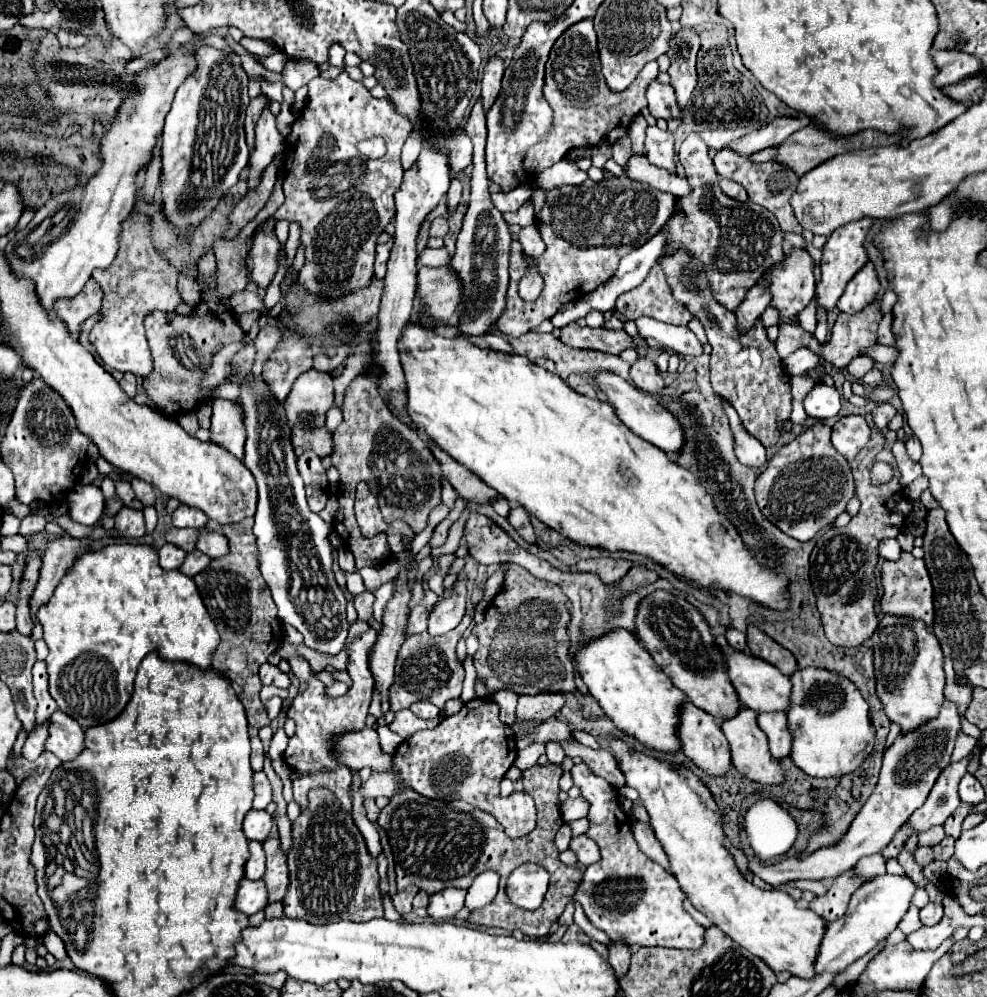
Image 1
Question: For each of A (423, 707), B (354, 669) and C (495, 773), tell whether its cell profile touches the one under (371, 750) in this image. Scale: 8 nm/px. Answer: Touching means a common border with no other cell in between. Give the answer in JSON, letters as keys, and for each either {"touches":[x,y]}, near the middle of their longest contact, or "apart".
{"A":"apart","B":{"touches":[338,751]},"C":{"touches":[387,771]}}

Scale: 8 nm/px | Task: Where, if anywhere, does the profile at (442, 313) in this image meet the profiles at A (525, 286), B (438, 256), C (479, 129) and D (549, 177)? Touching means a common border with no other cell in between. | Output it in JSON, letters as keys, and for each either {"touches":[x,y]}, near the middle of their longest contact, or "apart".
{"A":"apart","B":{"touches":[433,266]},"C":{"touches":[462,283]},"D":"apart"}

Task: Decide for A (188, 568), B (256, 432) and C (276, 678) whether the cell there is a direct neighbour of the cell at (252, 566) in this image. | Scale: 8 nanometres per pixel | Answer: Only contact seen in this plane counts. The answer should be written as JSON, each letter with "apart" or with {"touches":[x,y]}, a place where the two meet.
{"A":{"touches":[202,570]},"B":{"touches":[261,573]},"C":{"touches":[258,672]}}

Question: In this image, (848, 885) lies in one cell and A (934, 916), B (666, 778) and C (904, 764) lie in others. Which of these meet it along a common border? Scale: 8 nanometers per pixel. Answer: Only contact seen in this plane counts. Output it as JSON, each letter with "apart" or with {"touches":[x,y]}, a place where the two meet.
{"A":"apart","B":{"touches":[816,913]},"C":{"touches":[840,874]}}

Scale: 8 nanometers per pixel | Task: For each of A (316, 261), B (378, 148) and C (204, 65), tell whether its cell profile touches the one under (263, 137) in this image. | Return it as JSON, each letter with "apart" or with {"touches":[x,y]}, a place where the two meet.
{"A":{"touches":[283,146]},"B":"apart","C":{"touches":[248,161]}}

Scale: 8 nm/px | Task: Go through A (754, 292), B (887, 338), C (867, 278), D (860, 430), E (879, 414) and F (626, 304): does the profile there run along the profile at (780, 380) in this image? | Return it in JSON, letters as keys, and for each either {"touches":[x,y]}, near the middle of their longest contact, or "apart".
{"A":{"touches":[738,323]},"B":"apart","C":"apart","D":"apart","E":"apart","F":{"touches":[671,291]}}

